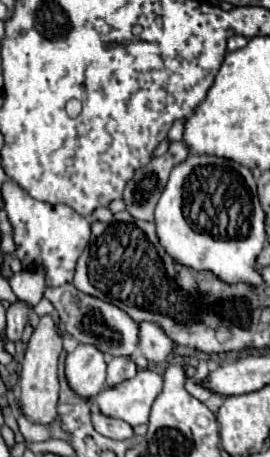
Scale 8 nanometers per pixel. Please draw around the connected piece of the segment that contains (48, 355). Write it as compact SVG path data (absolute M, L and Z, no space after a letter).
M40 318L30 342L26 356L22 360L20 372L20 410L34 424L52 424L56 420L56 402L58 402L58 354L62 352L62 338L54 328L54 318Z

